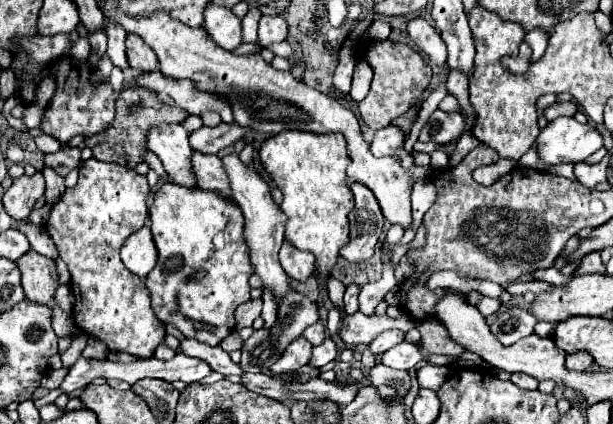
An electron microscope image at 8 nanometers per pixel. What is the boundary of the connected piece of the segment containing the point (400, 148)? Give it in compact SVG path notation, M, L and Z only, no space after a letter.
M389 125L389 127L379 129L375 133L375 139L371 143L371 151L377 157L385 157L385 155L397 157L401 167L411 169L415 165L415 161L413 161L413 155L405 149L405 139L407 139L407 133L401 127Z

